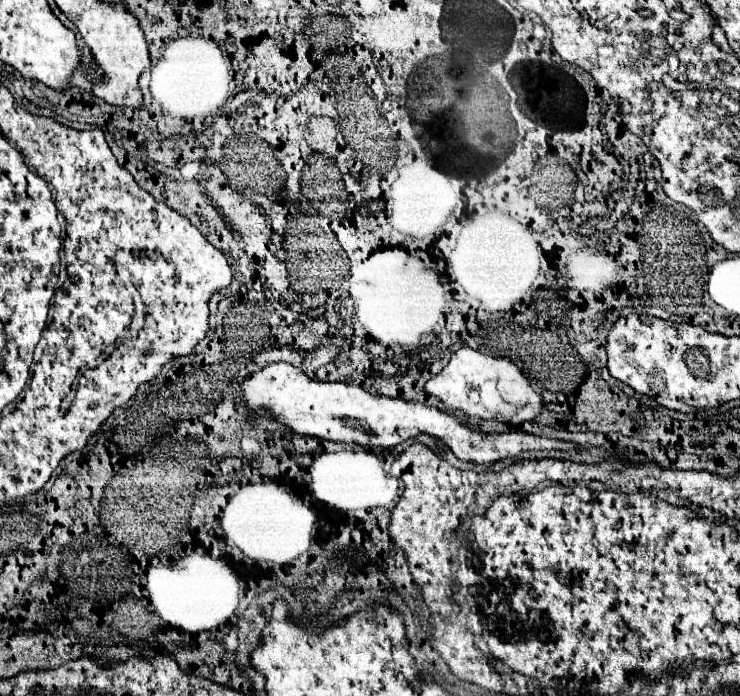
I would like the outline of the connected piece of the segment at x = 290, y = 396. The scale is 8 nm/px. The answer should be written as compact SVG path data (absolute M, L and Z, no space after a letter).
M271 363L265 369L253 373L253 377L243 383L243 395L249 409L271 411L275 419L287 425L291 431L329 441L395 447L411 437L427 433L449 447L457 459L477 465L493 465L505 457L517 457L521 451L577 451L577 447L569 441L537 437L525 431L483 433L479 429L471 429L459 417L439 411L437 407L405 401L401 397L371 395L357 385L313 381L289 363Z

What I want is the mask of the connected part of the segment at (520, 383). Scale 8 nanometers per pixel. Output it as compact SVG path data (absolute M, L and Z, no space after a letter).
M461 347L457 353L453 353L447 367L427 381L425 391L439 397L449 407L461 409L469 417L499 419L509 423L533 421L545 407L543 397L531 389L529 379L511 359L491 357L469 347Z

